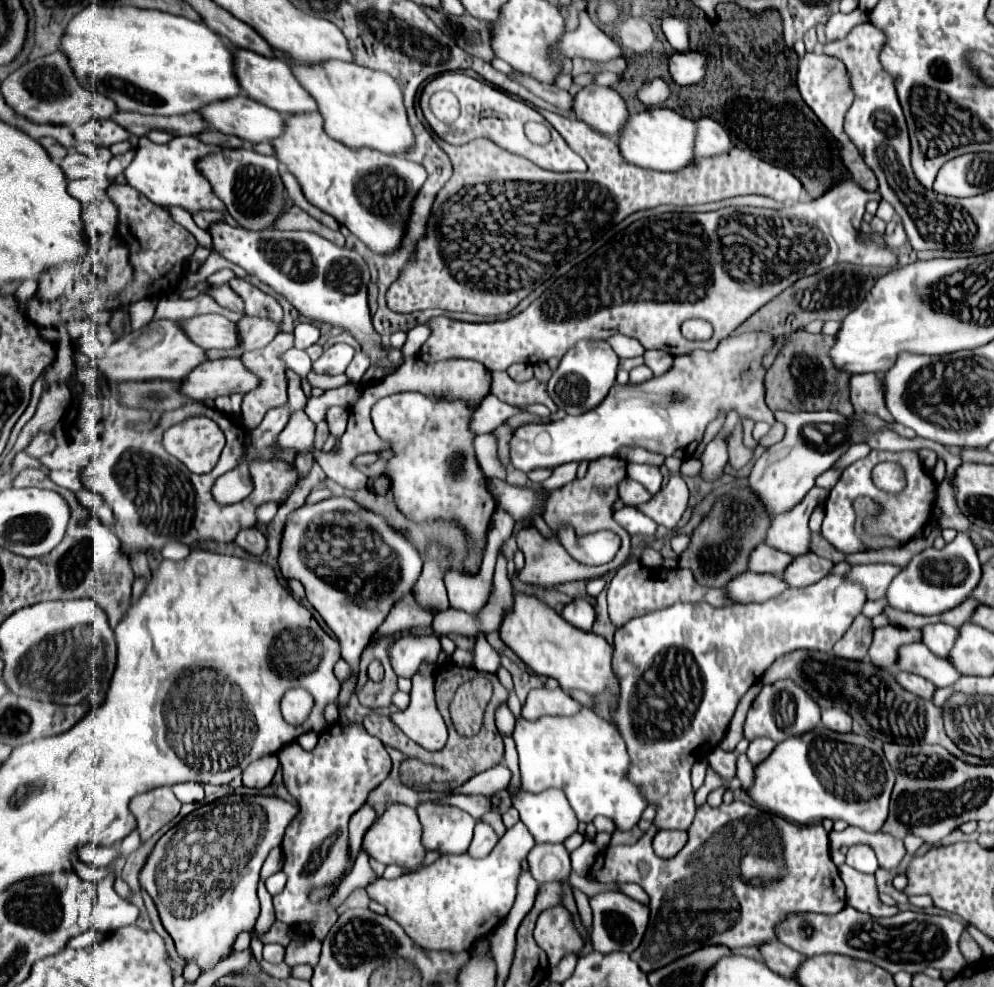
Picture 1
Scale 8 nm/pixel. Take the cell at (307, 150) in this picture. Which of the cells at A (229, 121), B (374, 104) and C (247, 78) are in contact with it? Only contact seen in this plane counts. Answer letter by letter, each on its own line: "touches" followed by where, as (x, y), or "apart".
A: touches (282, 132)
B: touches (351, 147)
C: touches (301, 113)

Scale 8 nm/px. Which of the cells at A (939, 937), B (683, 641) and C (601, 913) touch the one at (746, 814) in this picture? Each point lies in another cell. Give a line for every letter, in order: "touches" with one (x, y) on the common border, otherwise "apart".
A: touches (801, 913)
B: touches (692, 820)
C: touches (646, 929)

